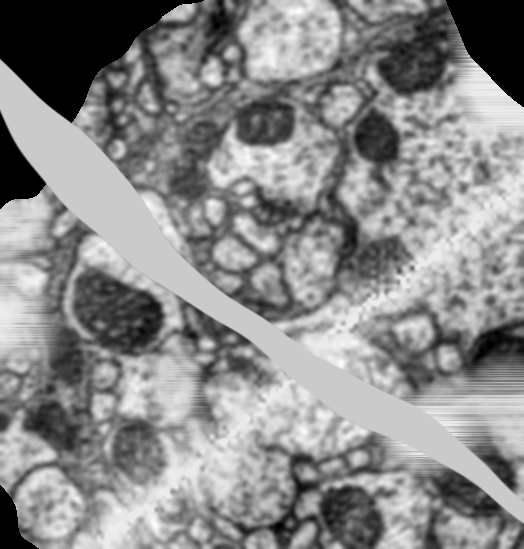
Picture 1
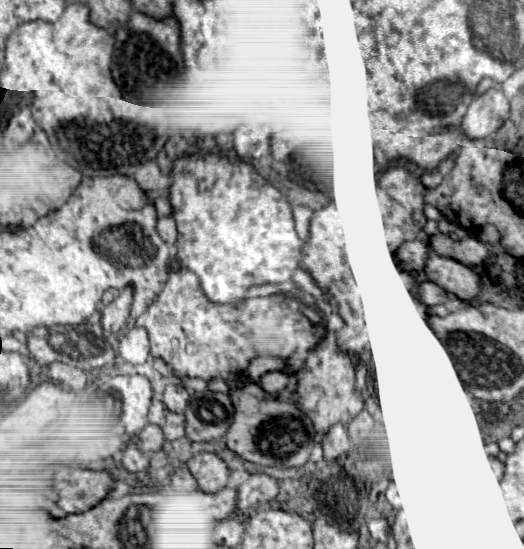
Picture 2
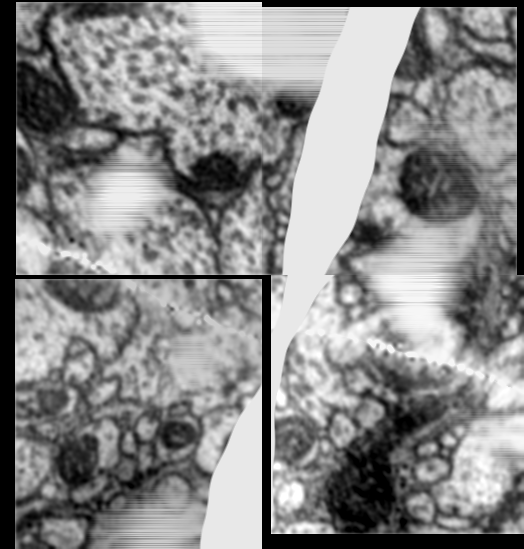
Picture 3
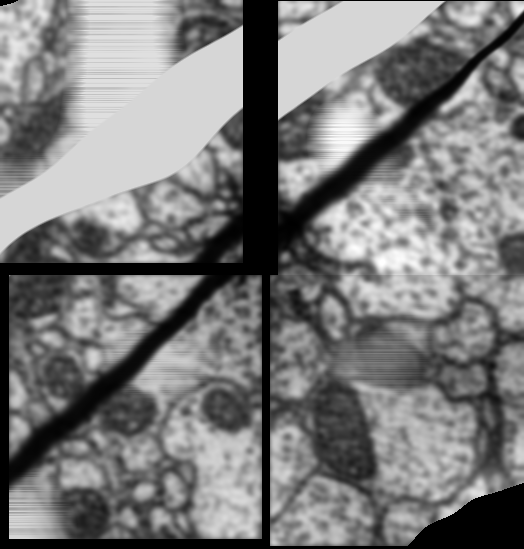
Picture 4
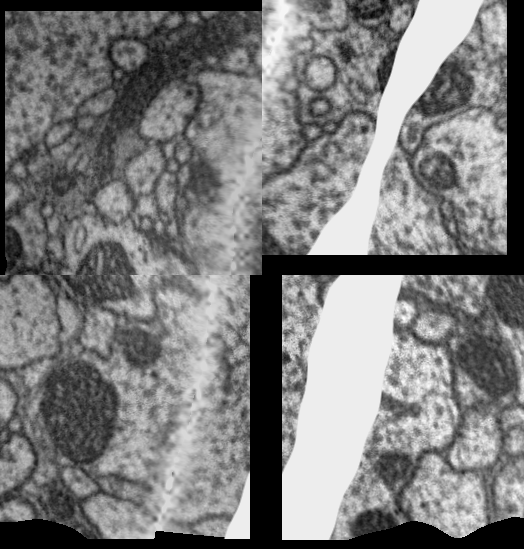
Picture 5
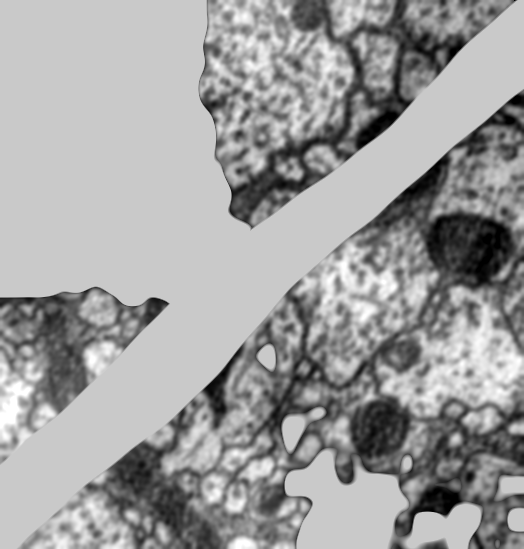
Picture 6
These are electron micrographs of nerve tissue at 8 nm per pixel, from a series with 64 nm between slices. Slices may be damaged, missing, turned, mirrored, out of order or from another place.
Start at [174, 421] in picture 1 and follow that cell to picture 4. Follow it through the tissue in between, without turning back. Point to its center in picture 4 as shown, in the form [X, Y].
[77, 321]

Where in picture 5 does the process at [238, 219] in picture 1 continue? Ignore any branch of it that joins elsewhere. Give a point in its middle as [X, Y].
[113, 201]

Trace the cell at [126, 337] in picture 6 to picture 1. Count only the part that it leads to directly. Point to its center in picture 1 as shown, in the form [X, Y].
[229, 283]

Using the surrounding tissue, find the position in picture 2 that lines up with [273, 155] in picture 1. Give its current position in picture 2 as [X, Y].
[497, 200]

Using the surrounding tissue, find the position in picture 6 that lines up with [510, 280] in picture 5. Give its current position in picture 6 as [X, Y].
[449, 261]

